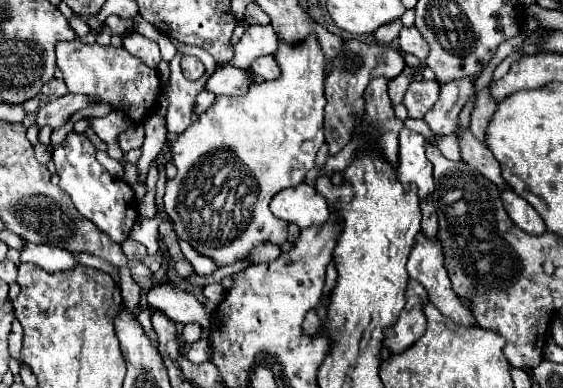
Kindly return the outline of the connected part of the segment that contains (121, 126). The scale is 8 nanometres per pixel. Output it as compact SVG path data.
M111 111L107 117L101 117L101 119L91 117L89 121L91 121L91 129L107 143L107 155L119 161L125 153L119 149L117 137L121 131L125 131L131 125L129 117L125 117L125 113L121 111Z

